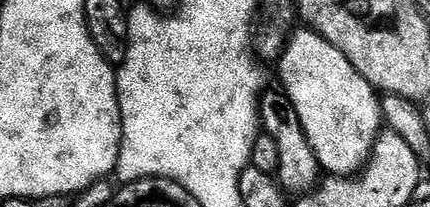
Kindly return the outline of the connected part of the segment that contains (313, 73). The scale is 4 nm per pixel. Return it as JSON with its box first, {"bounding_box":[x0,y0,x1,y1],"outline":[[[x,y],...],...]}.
{"bounding_box":[278,28,384,175],"outline":[[[299,28],[293,34],[278,65],[285,94],[300,115],[321,168],[334,175],[357,174],[370,160],[375,141],[384,129],[382,101],[375,82],[343,49],[310,29]]]}

